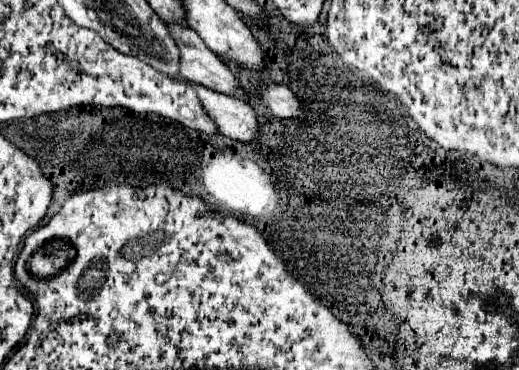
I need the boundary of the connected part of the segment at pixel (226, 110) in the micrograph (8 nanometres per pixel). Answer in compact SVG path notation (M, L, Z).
M200 85L190 87L196 89L200 101L204 101L204 109L208 109L222 135L242 143L252 143L256 139L260 125L254 109L248 103L236 101L234 97L224 97L224 93L208 91Z

